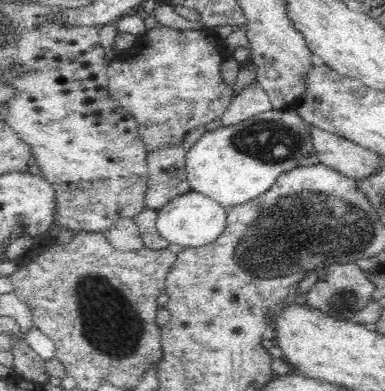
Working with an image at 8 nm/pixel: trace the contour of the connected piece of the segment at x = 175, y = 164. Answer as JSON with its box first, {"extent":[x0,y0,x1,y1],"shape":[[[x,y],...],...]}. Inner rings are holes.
{"extent":[144,145,192,211],"shape":[[[166,145],[148,152],[149,181],[144,191],[146,208],[157,211],[166,202],[192,191],[184,170],[185,152],[182,145]]]}

